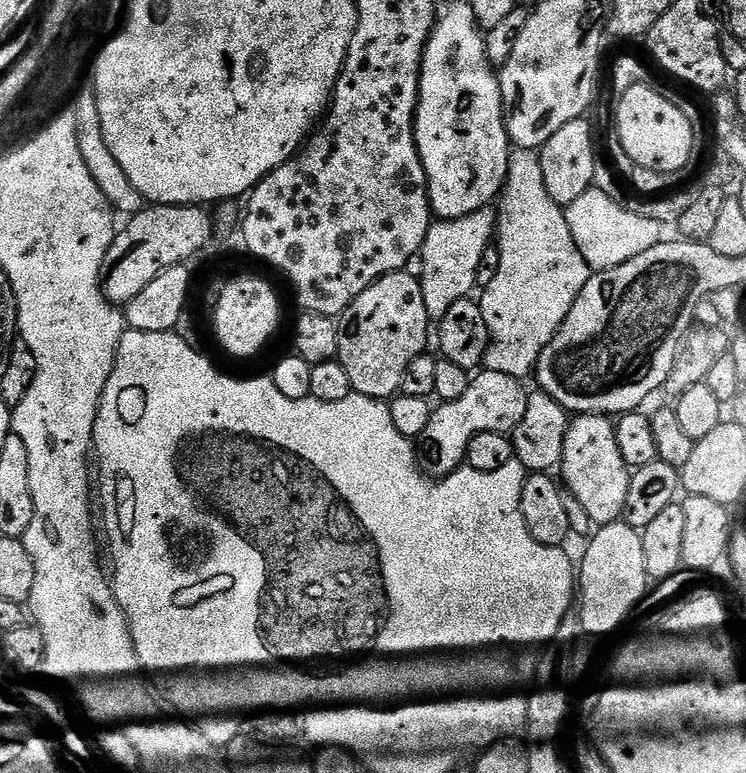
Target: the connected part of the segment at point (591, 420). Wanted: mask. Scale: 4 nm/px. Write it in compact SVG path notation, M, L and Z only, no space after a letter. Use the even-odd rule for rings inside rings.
M580 414L569 423L558 472L564 475L562 482L567 493L578 498L586 514L590 514L593 525L615 524L623 517L632 472L622 460L616 425L609 417Z

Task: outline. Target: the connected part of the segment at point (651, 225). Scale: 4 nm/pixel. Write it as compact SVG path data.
M595 186L582 194L582 198L567 205L566 211L570 234L574 234L574 246L578 246L582 258L586 258L593 273L622 266L622 262L630 262L630 258L646 254L646 250L650 250L662 240L662 224L659 219L642 218L638 214L630 214L630 210L622 210L622 206L614 202L614 198L606 198L606 194L599 192Z

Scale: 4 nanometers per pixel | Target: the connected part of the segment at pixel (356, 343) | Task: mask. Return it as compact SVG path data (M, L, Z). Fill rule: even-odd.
M411 271L391 272L378 278L338 317L338 359L346 366L350 377L352 391L358 396L369 396L375 400L391 401L400 392L402 382L408 375L408 368L414 358L425 355L428 344L428 311L426 302L422 302L422 286Z

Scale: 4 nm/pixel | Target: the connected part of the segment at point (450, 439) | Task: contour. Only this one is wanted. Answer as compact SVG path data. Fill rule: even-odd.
M480 370L469 379L466 394L457 400L445 400L433 411L430 426L422 437L422 467L425 473L443 478L465 463L470 442L478 434L503 432L511 434L526 415L526 402L530 395L519 379L510 374Z

